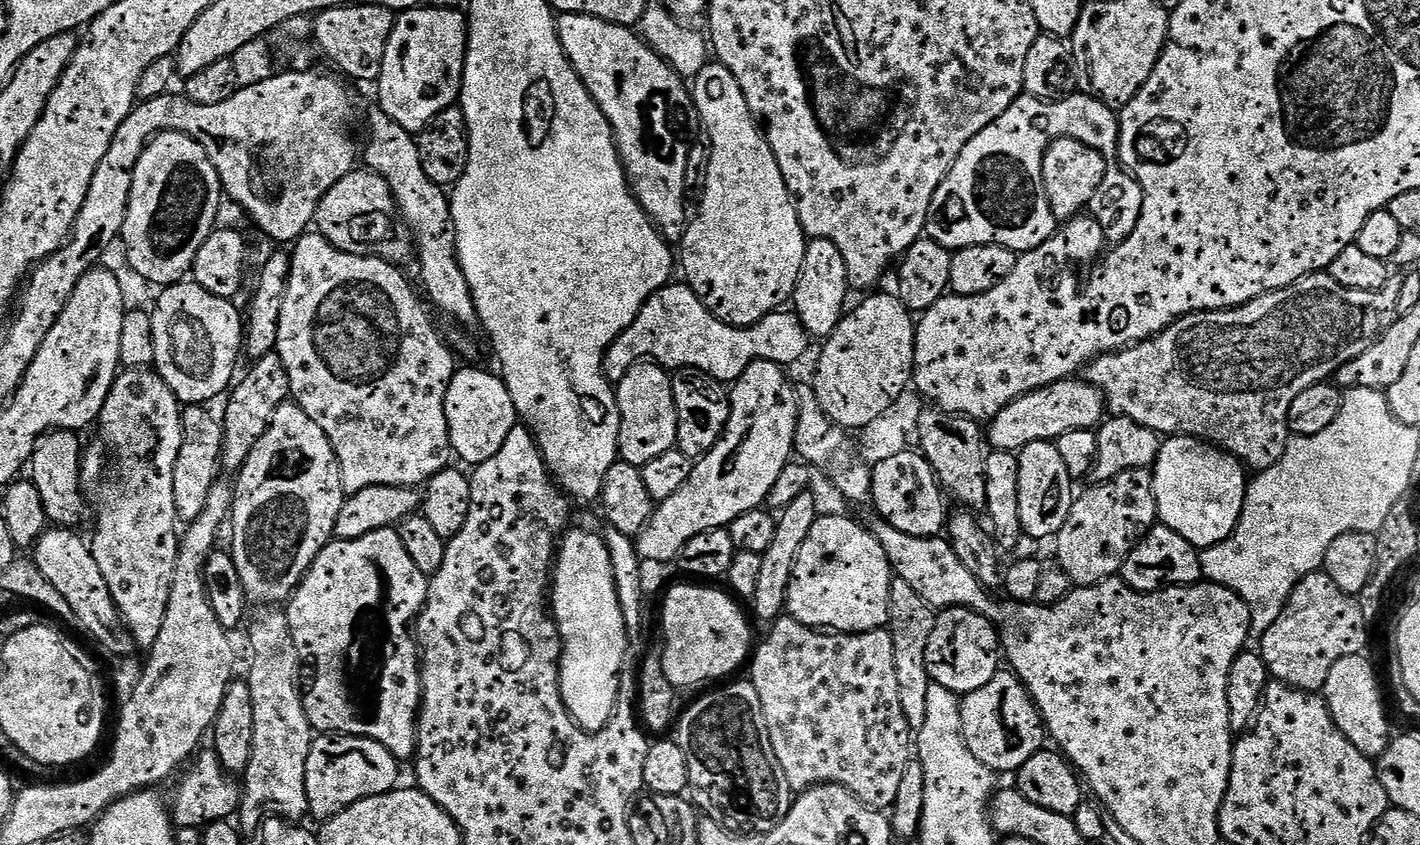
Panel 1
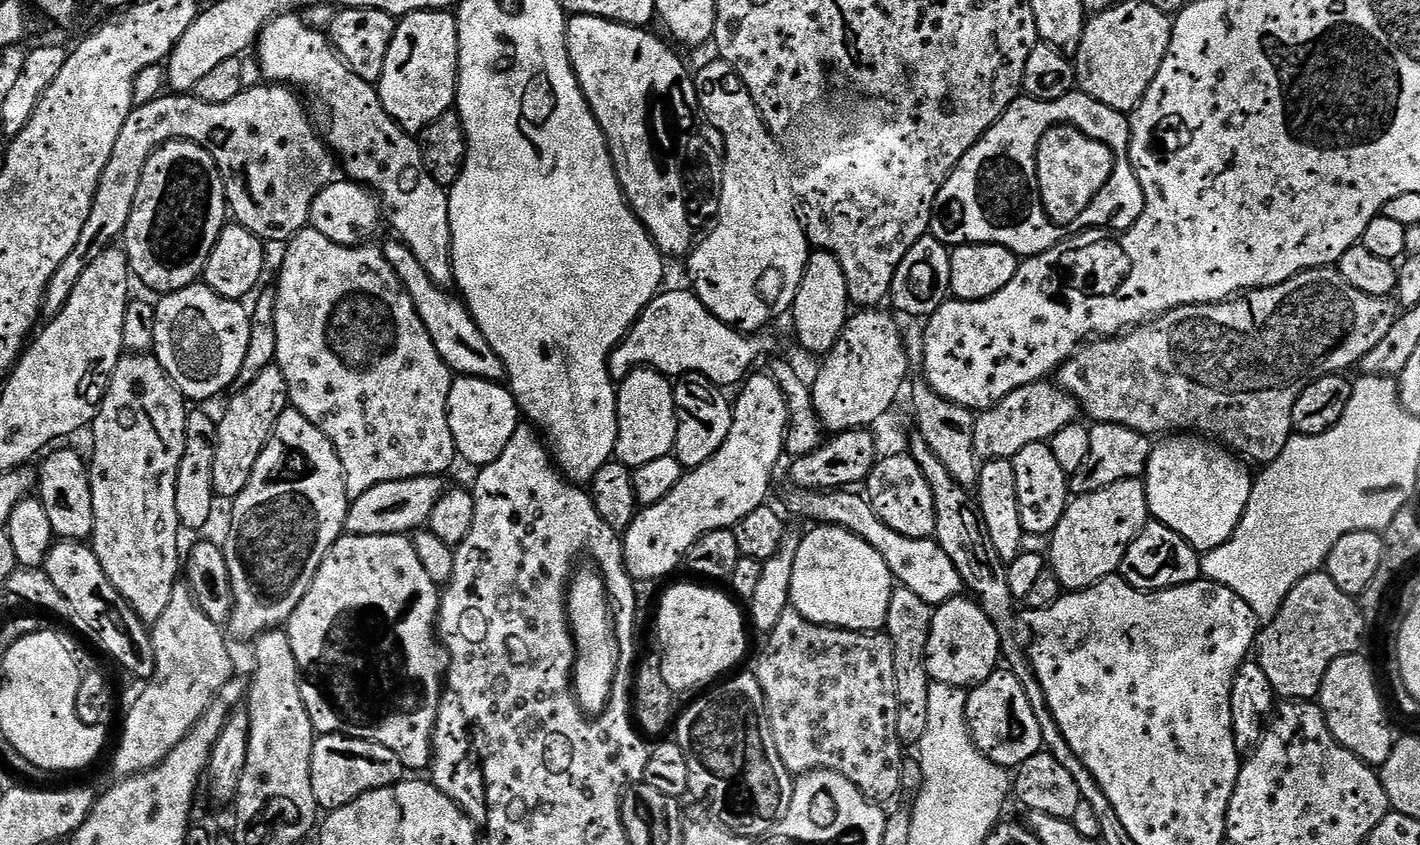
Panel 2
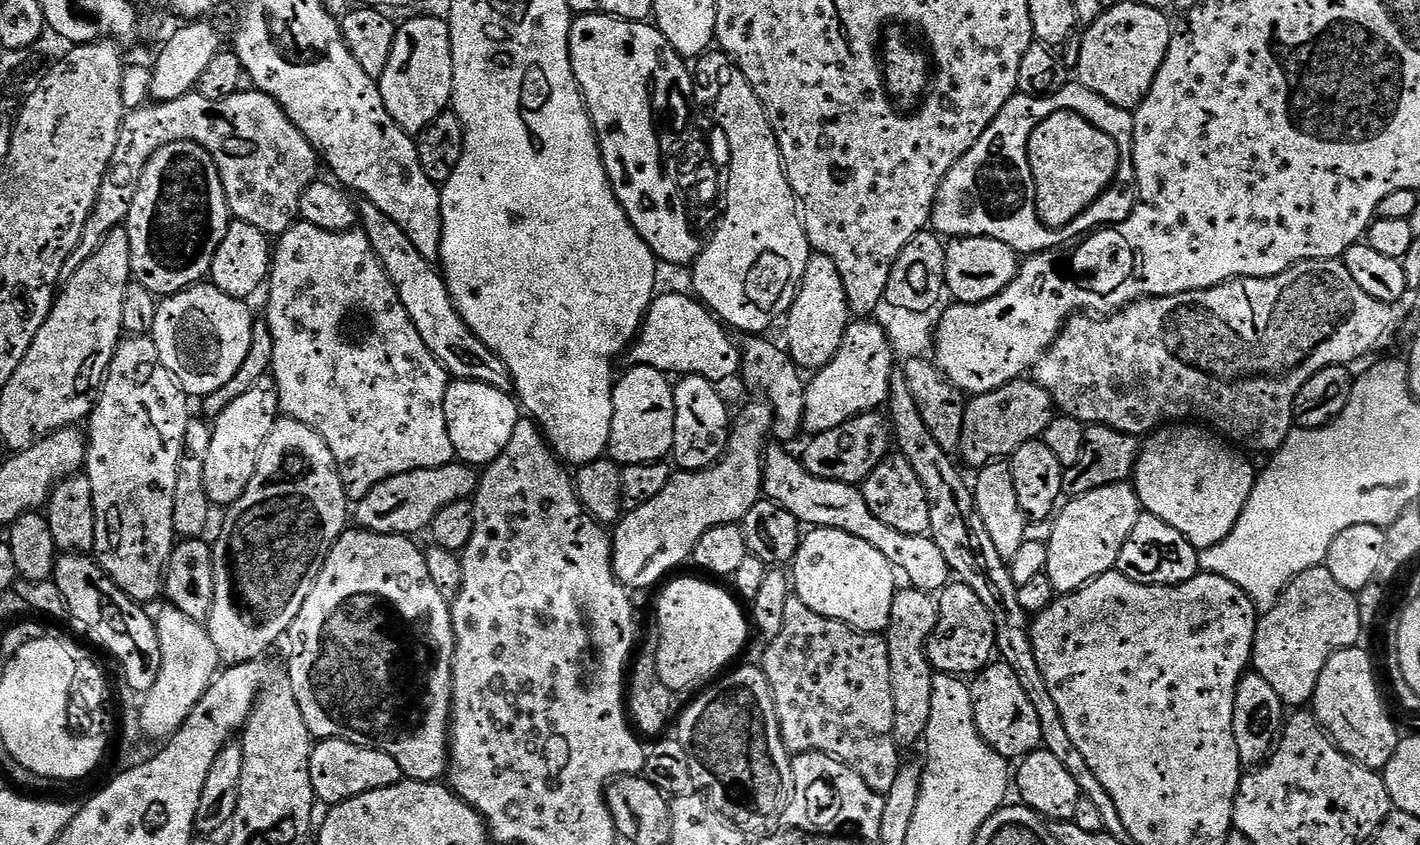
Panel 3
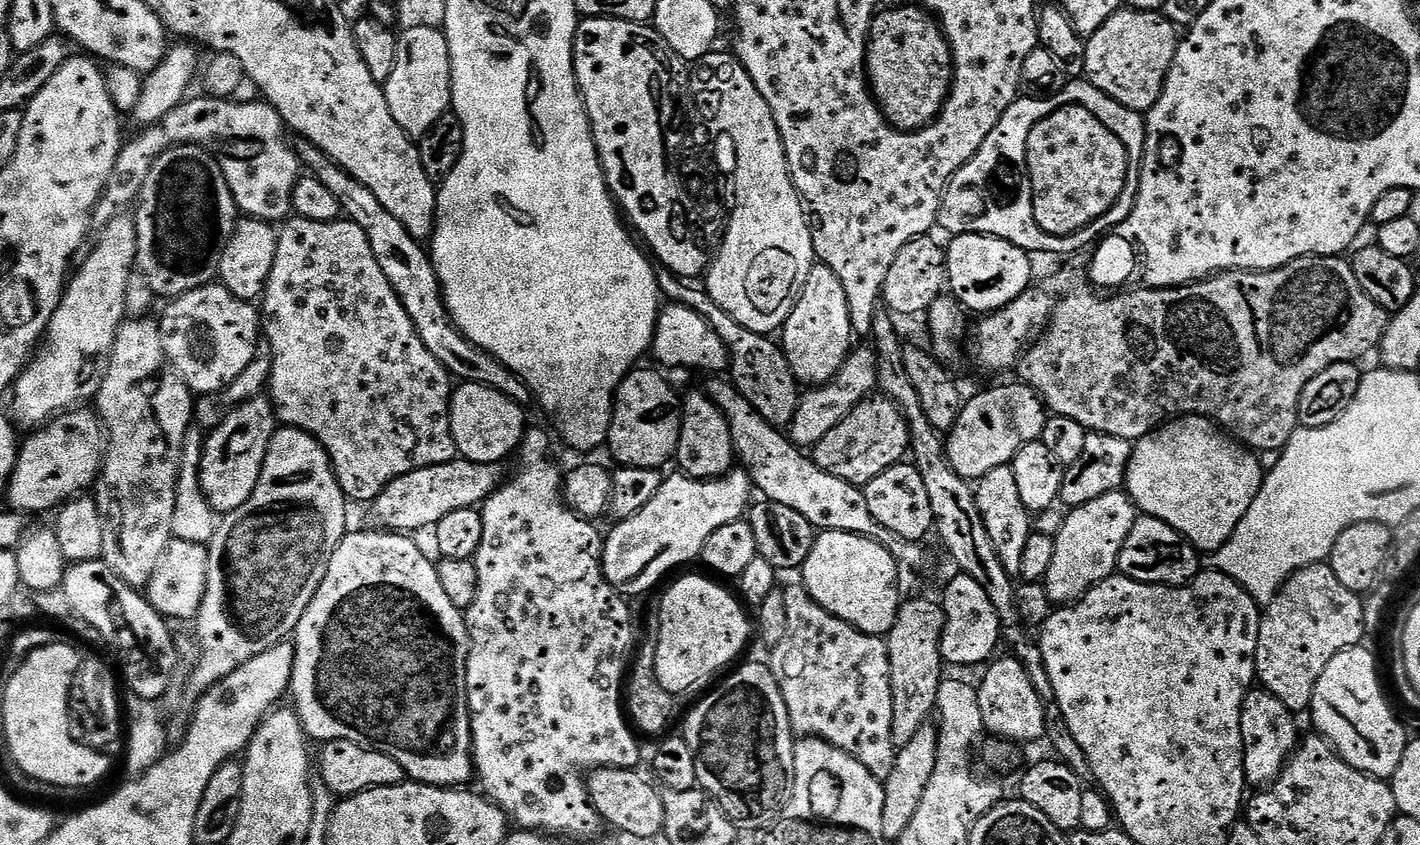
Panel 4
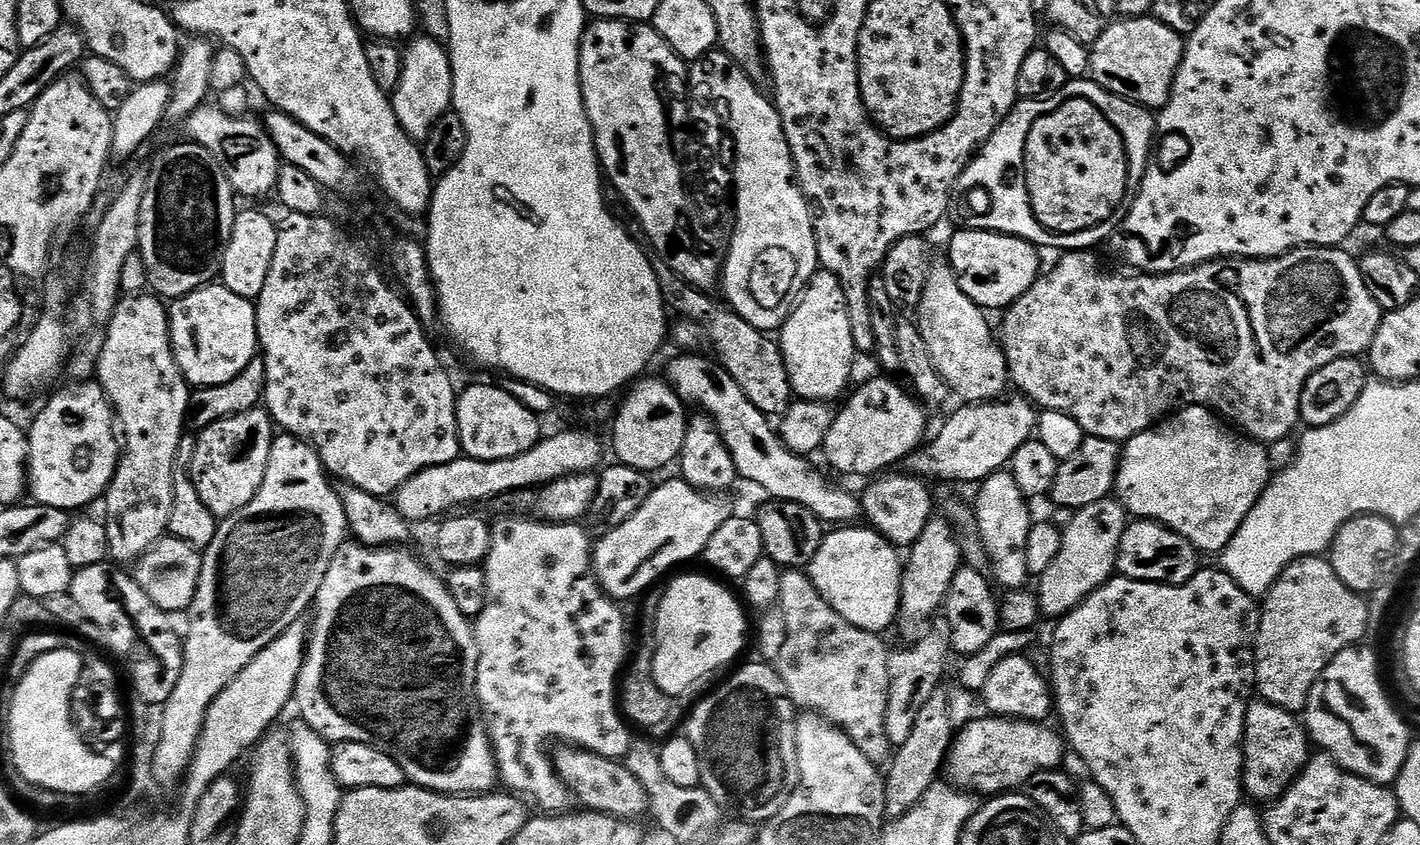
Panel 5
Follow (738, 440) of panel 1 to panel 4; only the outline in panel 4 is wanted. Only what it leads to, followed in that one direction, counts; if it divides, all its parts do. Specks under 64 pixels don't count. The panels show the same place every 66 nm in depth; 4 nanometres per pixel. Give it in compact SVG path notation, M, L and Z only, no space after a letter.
M733 470L719 476L717 480L694 480L683 474L675 475L669 475L658 494L654 494L654 498L650 498L650 502L646 502L646 506L642 506L638 514L619 521L615 525L616 529L609 536L607 533L604 540L604 577L625 598L633 598L632 596L640 596L643 592L650 591L667 572L690 563L692 559L695 561L702 546L706 546L706 538L710 538L710 534L718 530L718 526L726 526L741 519L753 503L754 485L743 470Z

